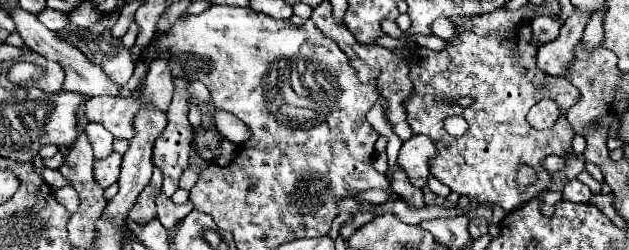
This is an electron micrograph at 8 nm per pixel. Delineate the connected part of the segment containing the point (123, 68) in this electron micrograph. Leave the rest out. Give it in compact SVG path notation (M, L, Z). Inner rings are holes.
M131 24L129 30L127 30L127 34L121 38L121 48L119 48L117 56L103 62L104 72L109 74L120 88L129 82L134 73L134 64L131 64L129 50L135 44L137 34L139 34L139 24Z

